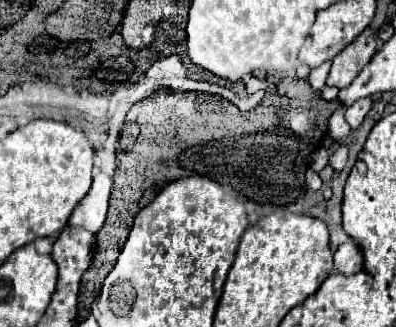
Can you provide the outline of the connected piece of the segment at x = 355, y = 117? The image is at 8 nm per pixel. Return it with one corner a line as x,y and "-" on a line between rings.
364,97
364,99
358,99
354,105
350,105
346,109
346,121
352,129
360,127
360,123
364,121
364,117
368,115
368,111
372,109
372,99
370,97

